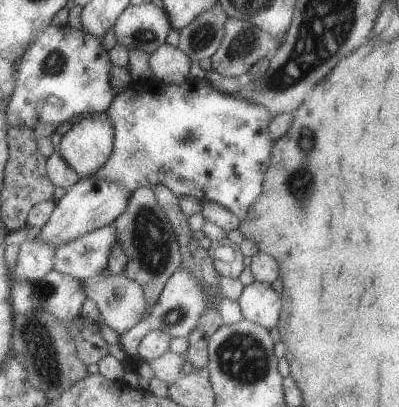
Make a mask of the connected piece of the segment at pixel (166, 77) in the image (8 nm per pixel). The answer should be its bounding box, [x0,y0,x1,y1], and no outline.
[147,42,189,84]

